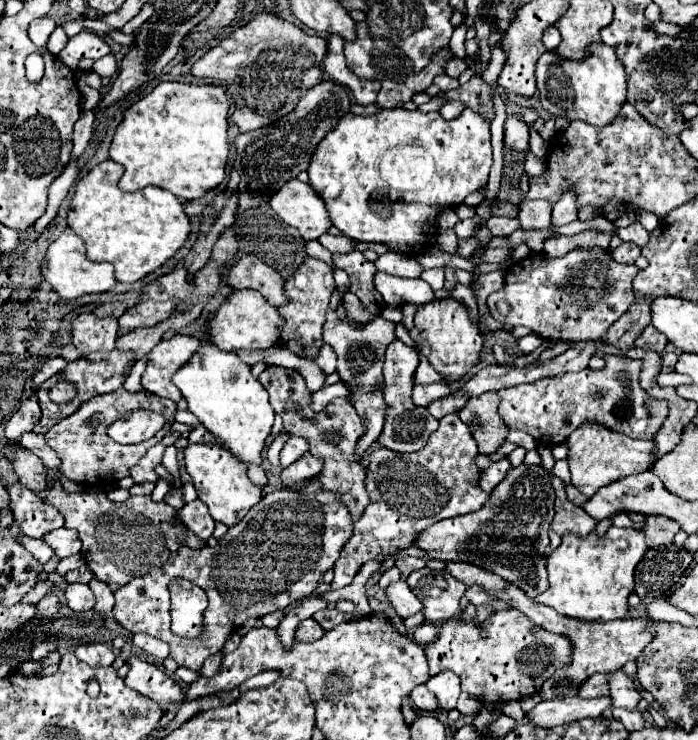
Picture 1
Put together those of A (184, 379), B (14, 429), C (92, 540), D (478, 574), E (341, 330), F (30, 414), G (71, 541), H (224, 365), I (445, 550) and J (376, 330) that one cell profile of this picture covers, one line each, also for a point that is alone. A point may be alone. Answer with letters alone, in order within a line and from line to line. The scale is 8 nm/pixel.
A H
B F
C
D
E J
G
I

